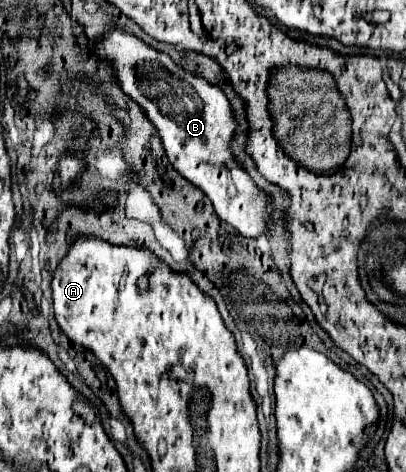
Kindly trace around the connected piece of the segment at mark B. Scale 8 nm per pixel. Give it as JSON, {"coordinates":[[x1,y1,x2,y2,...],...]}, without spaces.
{"coordinates":[[111,29,99,41,97,55,113,61,121,89,131,95,153,121,171,165,211,199,219,219,247,239,269,237,273,203,233,155,239,123,225,93,217,85,185,73,171,57,151,49,135,35,117,29]]}

